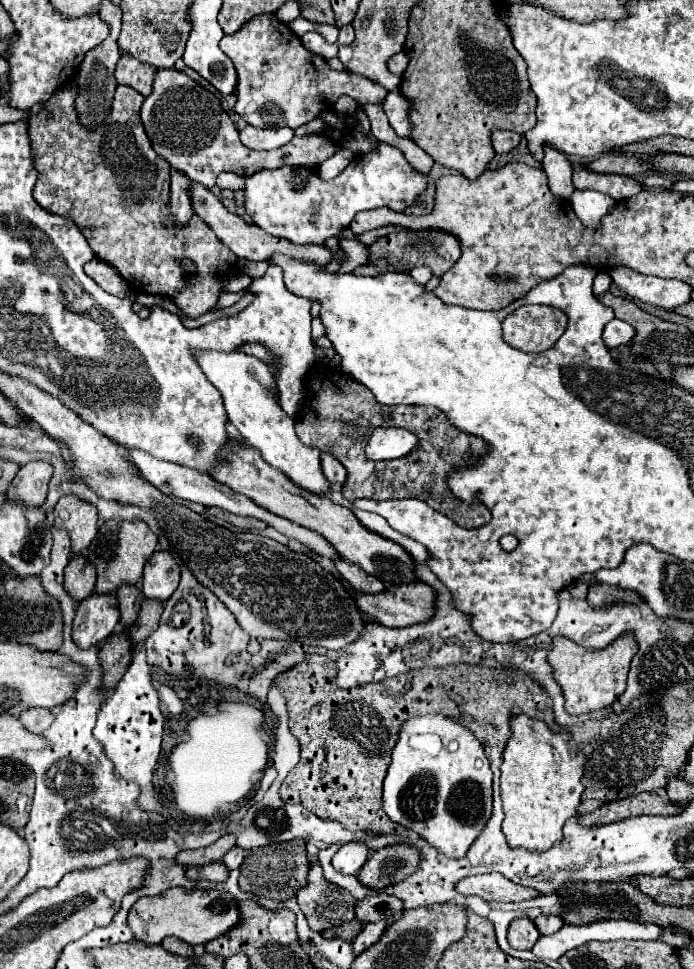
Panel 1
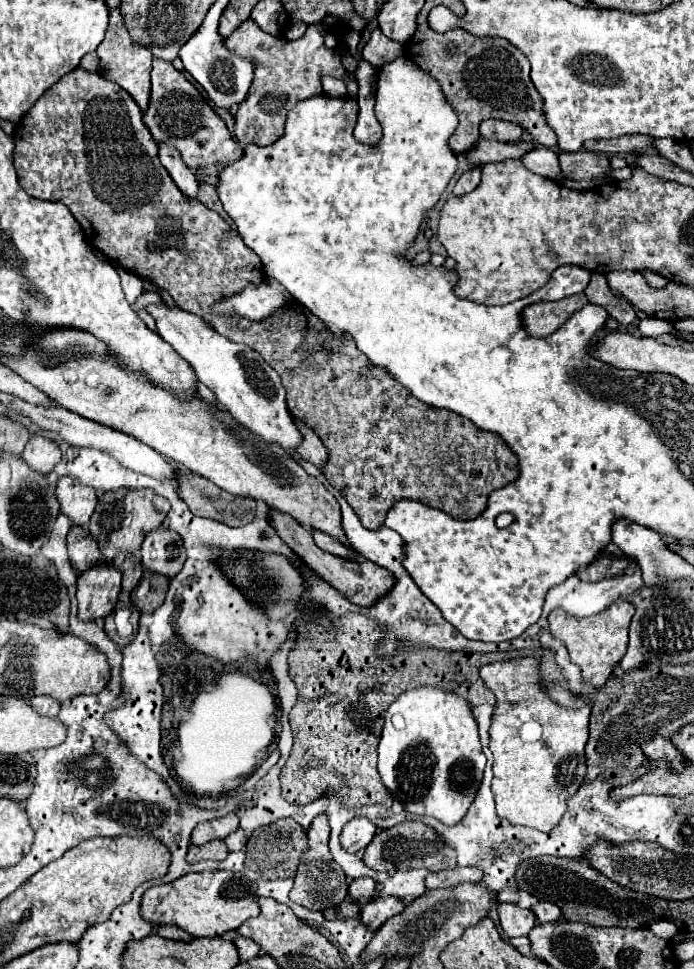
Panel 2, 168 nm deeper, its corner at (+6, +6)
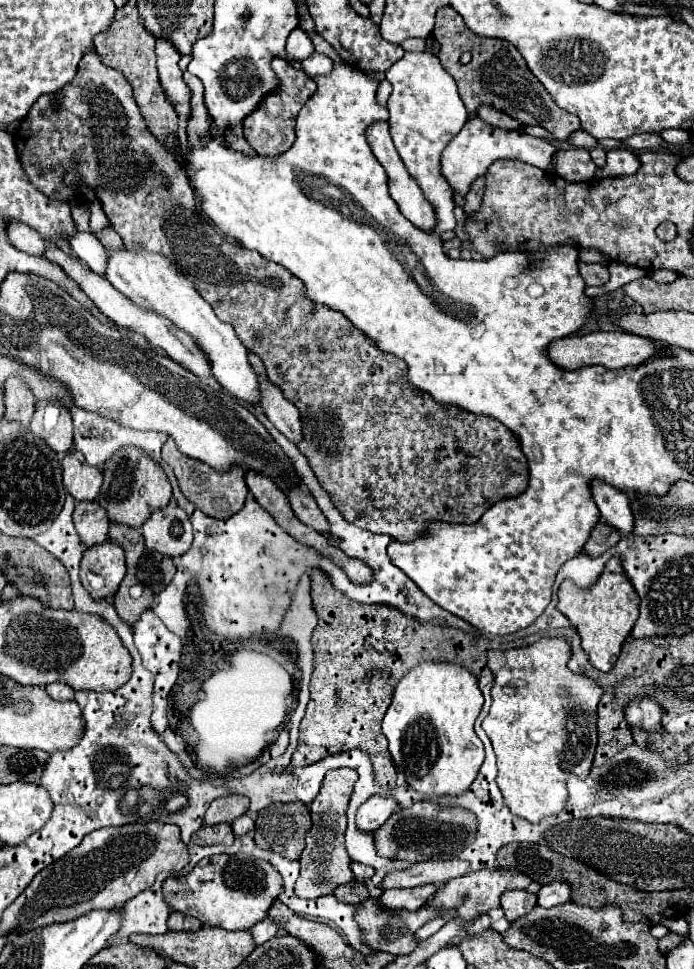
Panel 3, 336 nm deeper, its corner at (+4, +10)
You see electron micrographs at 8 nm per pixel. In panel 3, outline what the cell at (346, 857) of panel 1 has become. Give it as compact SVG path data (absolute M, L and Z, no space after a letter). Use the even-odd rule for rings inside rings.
M372 795L360 809L356 815L356 823L358 829L362 831L376 831L380 825L386 823L386 819L398 809L398 803L394 797L390 795Z

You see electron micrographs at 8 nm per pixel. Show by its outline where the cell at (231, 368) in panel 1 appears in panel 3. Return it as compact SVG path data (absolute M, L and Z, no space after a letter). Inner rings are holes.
M106 249L108 267L106 267L106 279L128 299L136 301L136 305L144 309L152 309L154 313L160 313L168 317L172 323L180 325L186 333L192 333L196 337L196 343L208 353L208 359L212 361L212 373L216 373L218 383L230 391L234 397L240 397L248 401L250 405L258 407L260 401L260 389L256 389L256 375L252 373L252 367L248 365L248 349L238 341L232 325L222 323L212 307L200 297L192 281L178 273L176 265L160 253L148 253L146 249Z

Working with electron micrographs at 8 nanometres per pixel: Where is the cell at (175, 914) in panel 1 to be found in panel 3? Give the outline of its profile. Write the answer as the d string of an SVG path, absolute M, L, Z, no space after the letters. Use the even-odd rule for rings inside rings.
M238 853L238 855L214 855L214 857L206 857L190 873L176 875L170 881L172 881L172 887L168 889L168 893L172 895L172 901L170 899L166 899L166 901L172 903L174 911L180 911L184 915L192 915L192 917L200 919L202 925L222 927L222 929L228 929L228 931L250 929L252 925L256 925L258 921L262 921L268 915L268 909L272 907L272 903L284 891L280 873L266 859L252 859L252 857L246 857L242 853Z

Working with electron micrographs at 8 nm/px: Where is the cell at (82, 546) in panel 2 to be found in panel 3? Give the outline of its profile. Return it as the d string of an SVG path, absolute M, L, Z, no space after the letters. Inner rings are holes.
M80 501L74 509L74 525L80 533L82 543L88 547L108 539L108 515L98 501Z

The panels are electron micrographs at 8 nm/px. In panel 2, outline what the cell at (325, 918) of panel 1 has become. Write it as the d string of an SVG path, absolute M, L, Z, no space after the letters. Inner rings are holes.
M316 817L314 825L310 825L310 829L308 829L308 853L302 855L298 873L294 877L294 887L290 891L290 899L294 903L298 903L306 909L312 909L312 911L324 911L328 907L338 907L348 895L346 875L342 873L340 865L334 863L330 857L328 835L330 835L330 827L328 827L326 817Z

